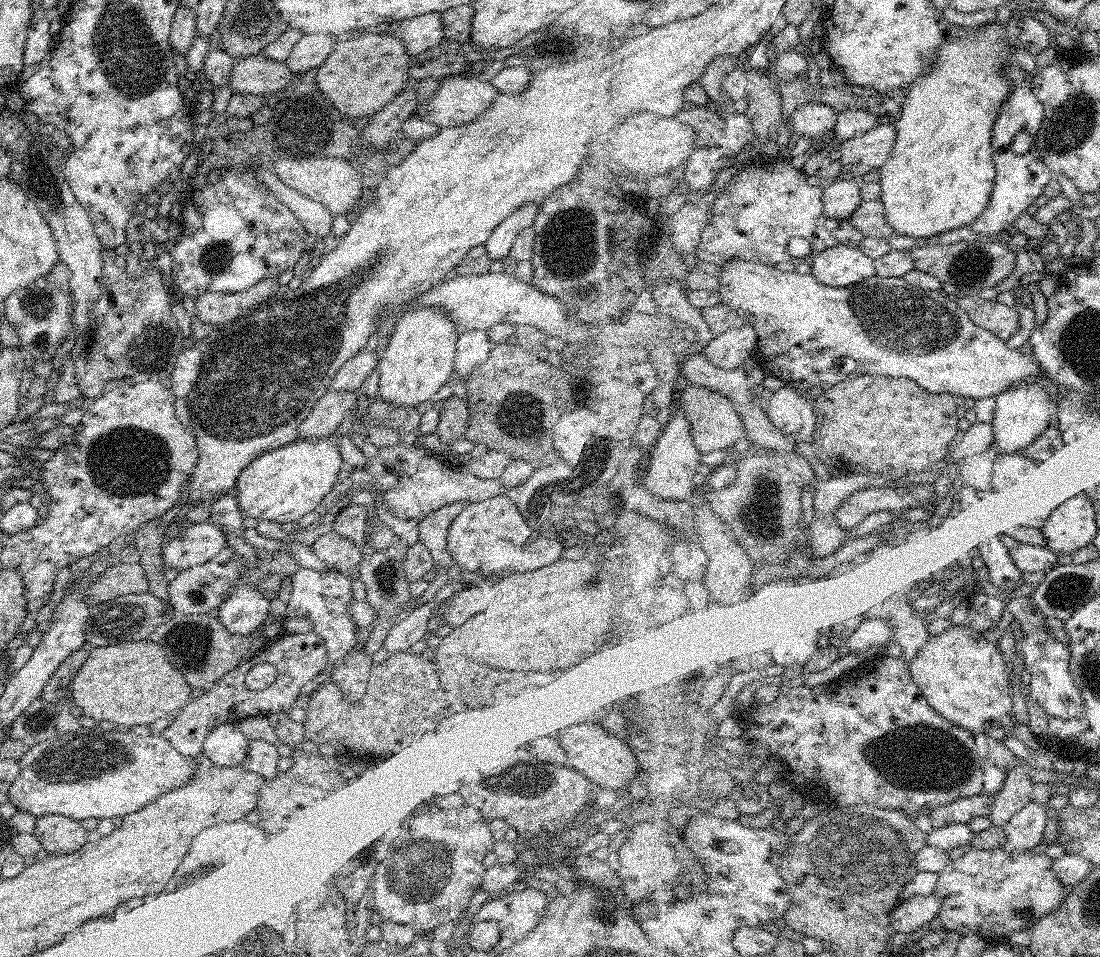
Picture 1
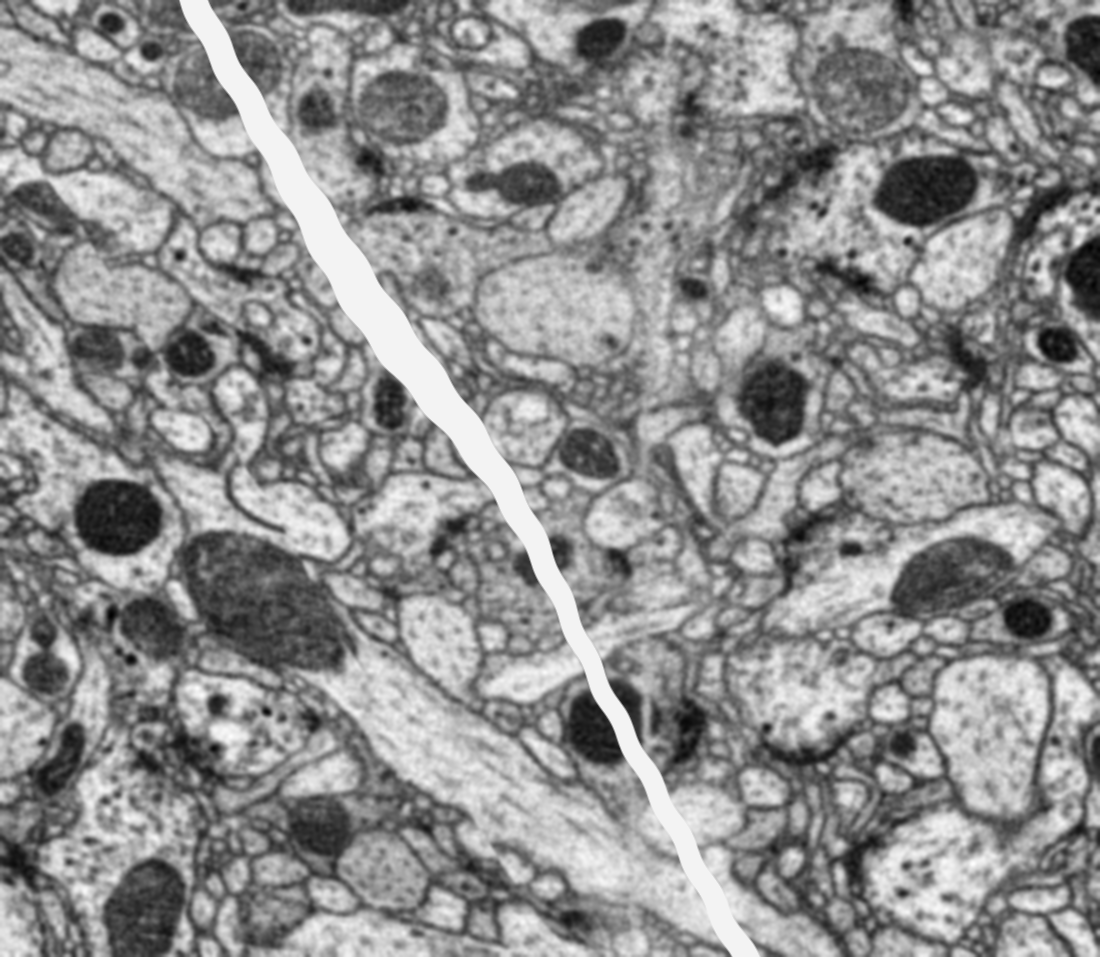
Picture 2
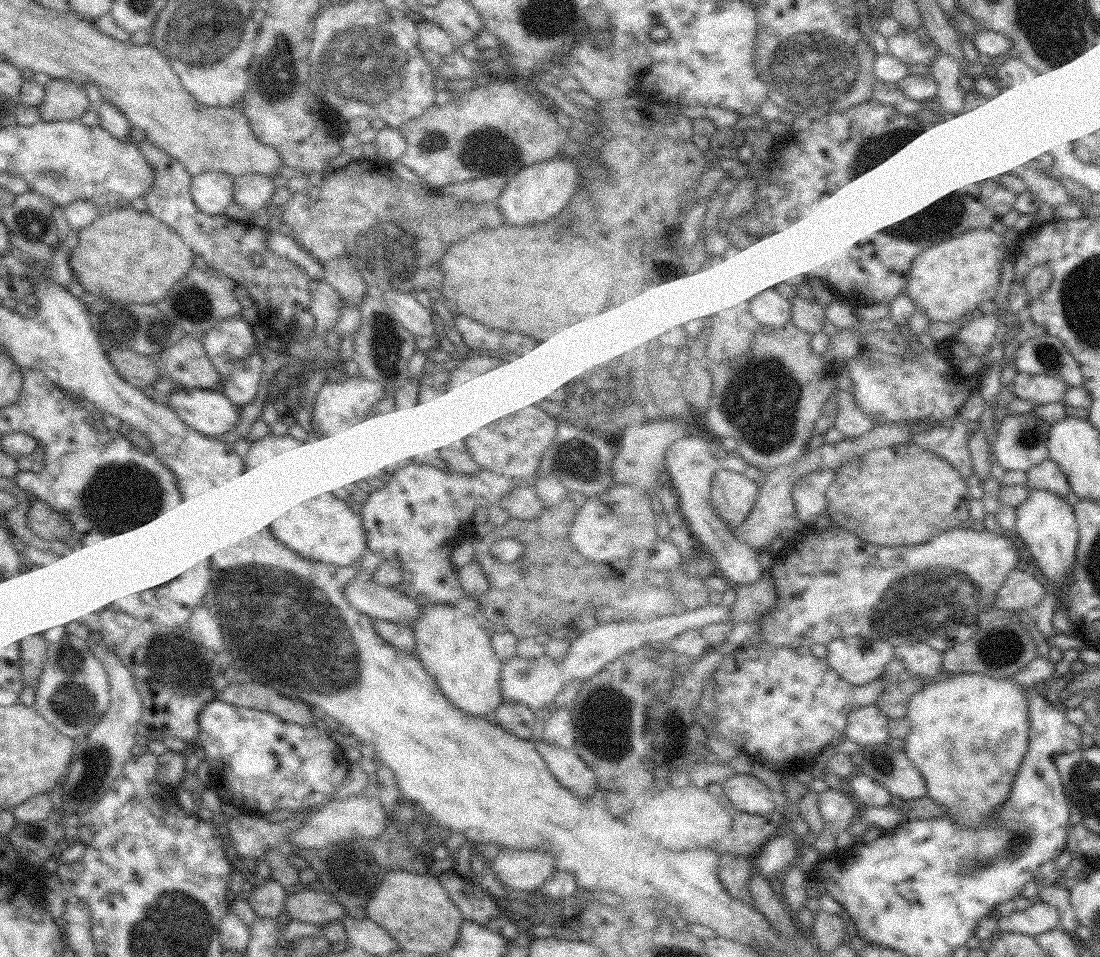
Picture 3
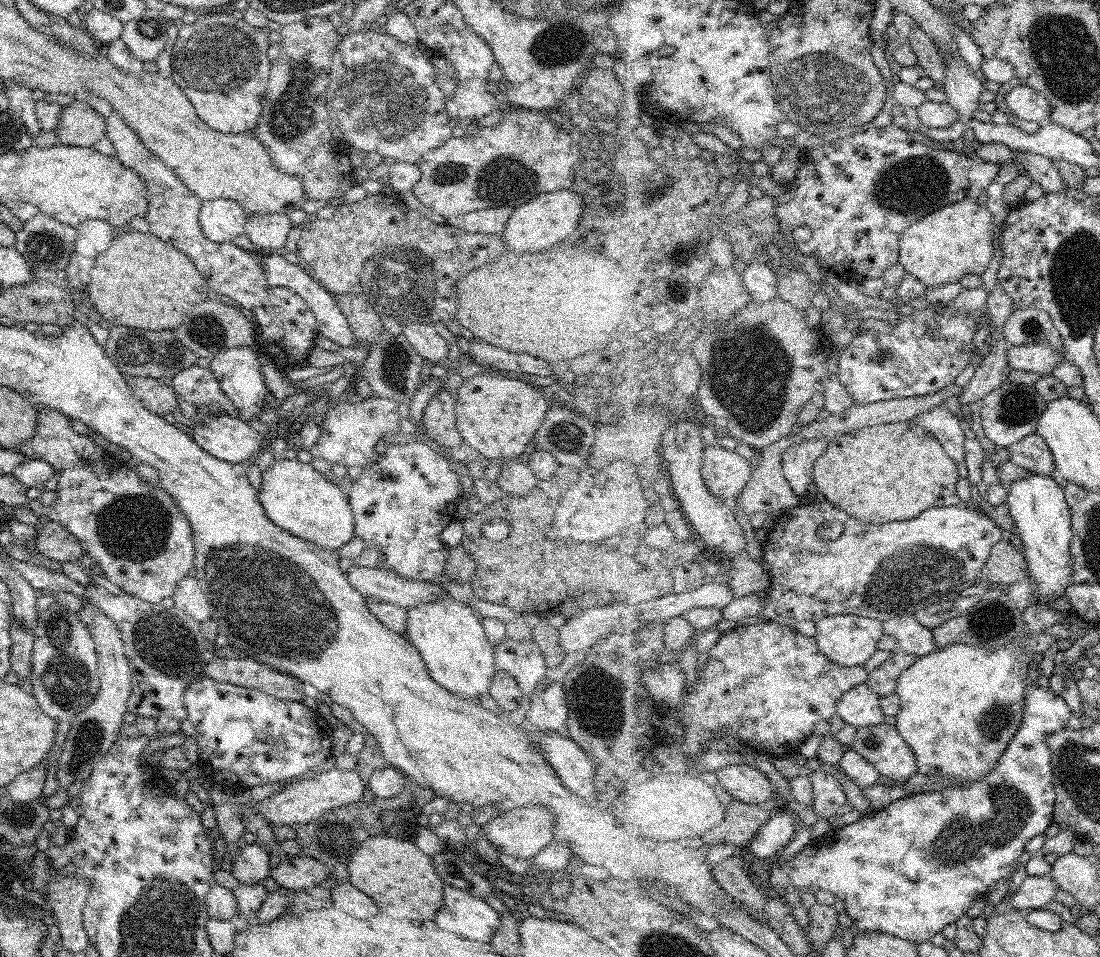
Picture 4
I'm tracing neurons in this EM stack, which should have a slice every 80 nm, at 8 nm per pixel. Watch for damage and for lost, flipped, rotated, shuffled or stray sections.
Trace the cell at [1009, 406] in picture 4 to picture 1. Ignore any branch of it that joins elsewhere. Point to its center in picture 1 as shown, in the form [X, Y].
[1015, 476]

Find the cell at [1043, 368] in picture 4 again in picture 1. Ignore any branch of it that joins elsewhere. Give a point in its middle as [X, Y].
[1030, 559]

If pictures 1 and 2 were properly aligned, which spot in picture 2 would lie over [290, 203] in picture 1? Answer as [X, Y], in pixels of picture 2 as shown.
[301, 752]

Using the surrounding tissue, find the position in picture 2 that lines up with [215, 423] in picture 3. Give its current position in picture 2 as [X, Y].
[200, 444]

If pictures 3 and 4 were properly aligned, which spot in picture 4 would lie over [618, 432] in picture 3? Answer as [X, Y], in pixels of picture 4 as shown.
[609, 414]

